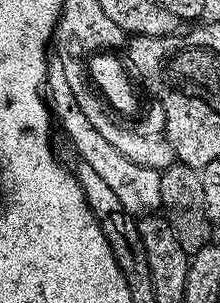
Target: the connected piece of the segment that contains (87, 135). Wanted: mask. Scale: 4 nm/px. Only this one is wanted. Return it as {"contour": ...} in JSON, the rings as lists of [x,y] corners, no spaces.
{"contour":[[[51,57],[47,61],[46,69],[46,92],[48,100],[58,120],[66,132],[71,144],[74,146],[78,157],[84,164],[91,166],[101,179],[113,191],[121,204],[131,215],[140,216],[149,212],[157,211],[162,204],[160,198],[160,176],[157,168],[140,166],[126,158],[114,146],[109,145],[107,141],[95,129],[92,122],[88,121],[80,106],[77,105],[76,98],[73,97],[73,91],[69,87],[68,78],[65,77],[62,62],[58,57]]]}

